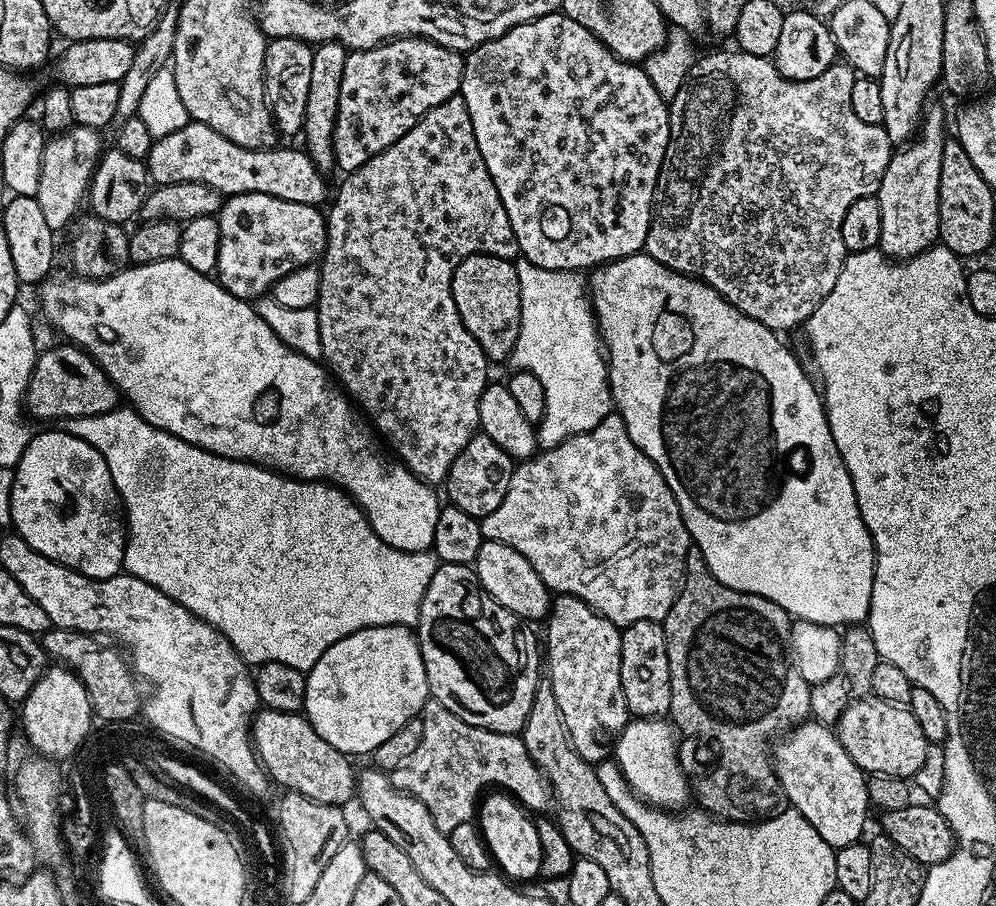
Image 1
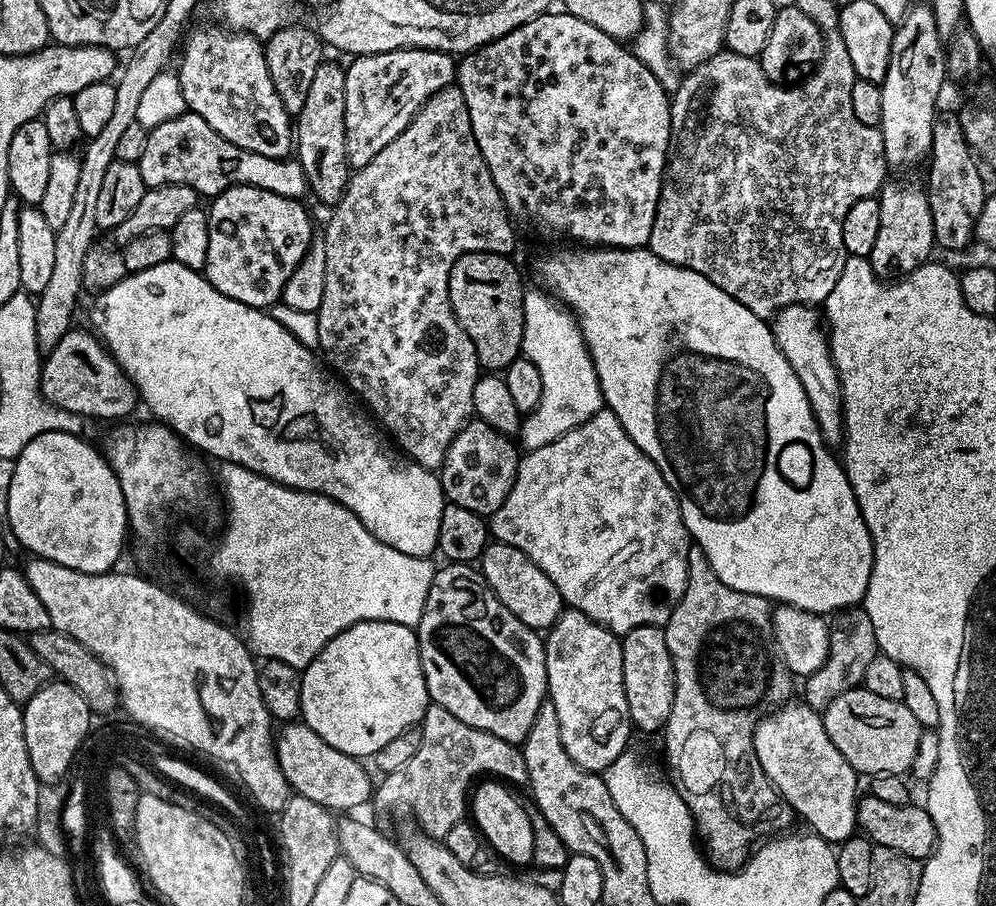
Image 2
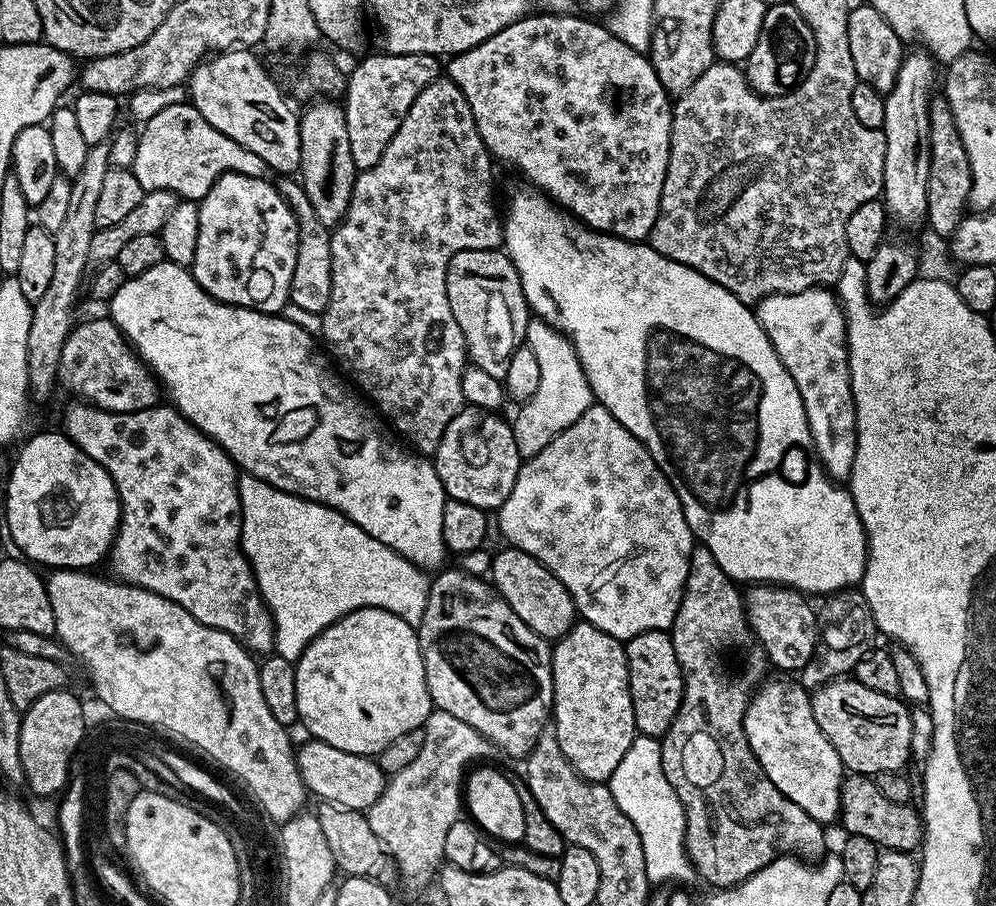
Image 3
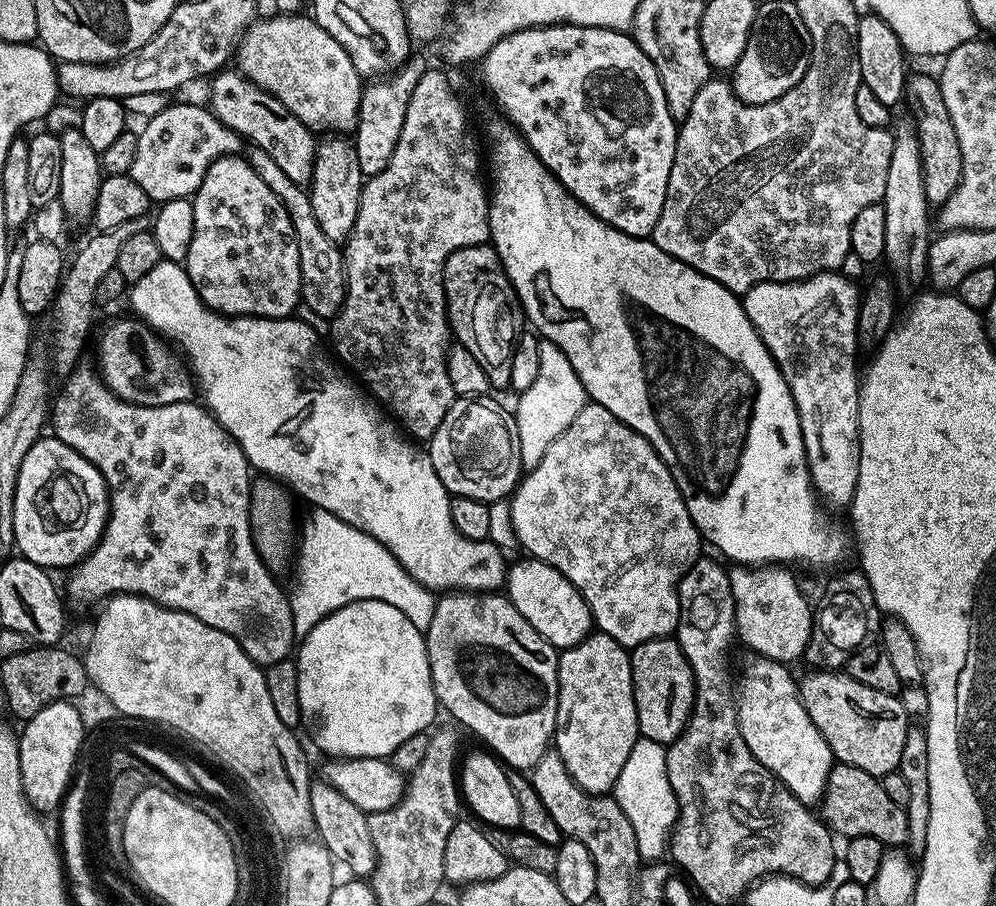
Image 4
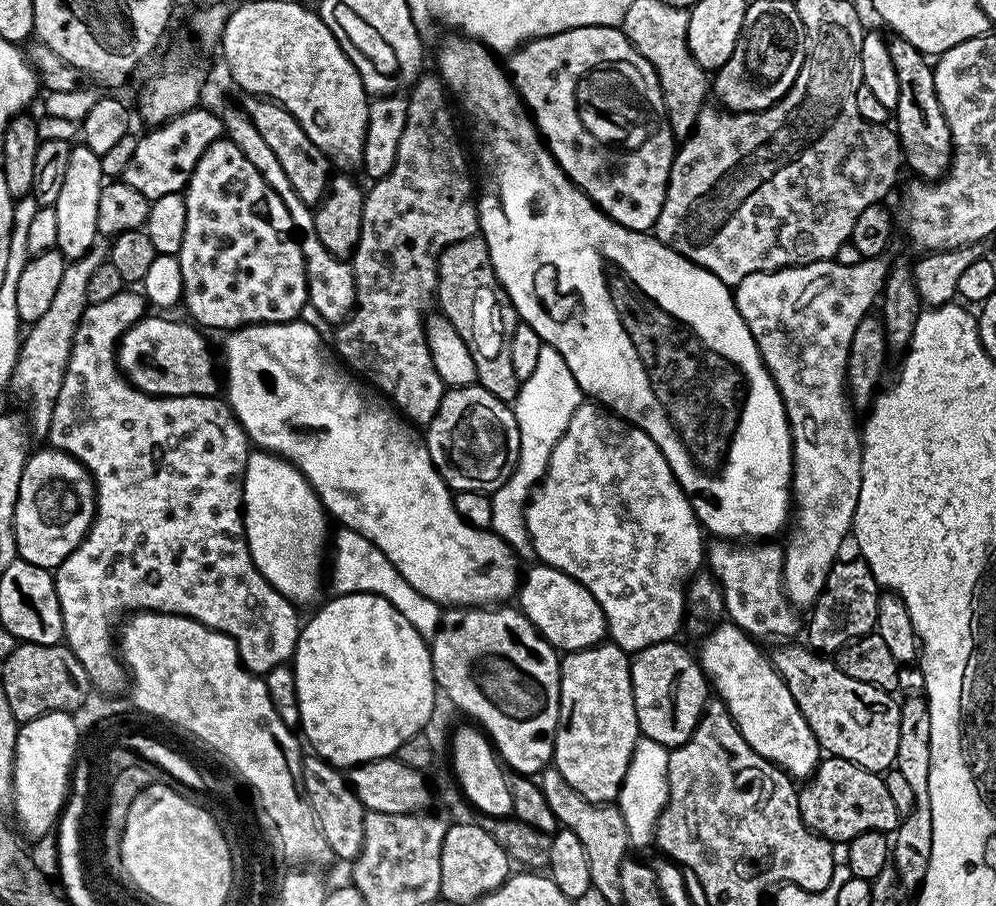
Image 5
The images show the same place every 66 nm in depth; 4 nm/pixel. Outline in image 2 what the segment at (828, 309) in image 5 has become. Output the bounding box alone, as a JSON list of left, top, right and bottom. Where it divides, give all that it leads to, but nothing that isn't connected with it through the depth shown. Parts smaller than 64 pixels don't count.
[770,304,844,446]

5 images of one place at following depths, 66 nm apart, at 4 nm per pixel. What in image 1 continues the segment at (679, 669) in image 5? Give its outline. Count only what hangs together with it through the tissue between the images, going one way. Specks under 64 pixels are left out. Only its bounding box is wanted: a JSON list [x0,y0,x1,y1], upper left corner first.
[621,620,670,718]

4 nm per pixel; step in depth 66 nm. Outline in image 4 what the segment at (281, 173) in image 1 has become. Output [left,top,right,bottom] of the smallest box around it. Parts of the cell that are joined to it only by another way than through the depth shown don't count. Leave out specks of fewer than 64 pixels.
[130,102,241,202]

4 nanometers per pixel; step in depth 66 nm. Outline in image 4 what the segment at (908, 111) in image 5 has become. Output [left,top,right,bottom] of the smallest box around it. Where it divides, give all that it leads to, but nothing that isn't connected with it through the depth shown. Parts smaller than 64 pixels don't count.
[904,75,962,205]

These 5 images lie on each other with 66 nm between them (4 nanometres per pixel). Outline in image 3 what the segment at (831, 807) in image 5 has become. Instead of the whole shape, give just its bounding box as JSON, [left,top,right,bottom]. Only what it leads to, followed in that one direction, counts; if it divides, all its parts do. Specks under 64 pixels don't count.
[839,775,924,853]

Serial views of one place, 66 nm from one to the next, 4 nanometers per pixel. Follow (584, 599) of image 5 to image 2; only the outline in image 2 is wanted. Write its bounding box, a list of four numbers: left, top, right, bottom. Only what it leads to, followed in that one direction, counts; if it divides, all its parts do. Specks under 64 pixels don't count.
[478,543,566,630]

